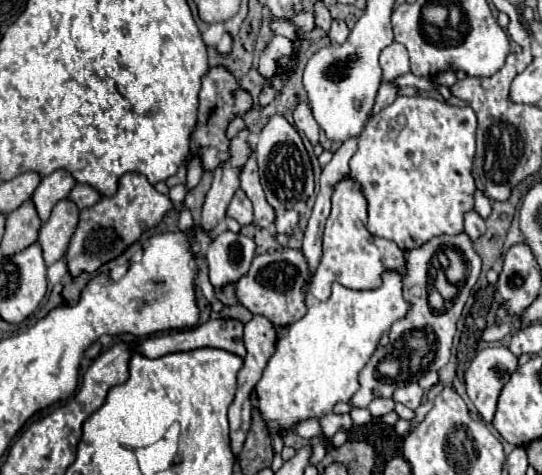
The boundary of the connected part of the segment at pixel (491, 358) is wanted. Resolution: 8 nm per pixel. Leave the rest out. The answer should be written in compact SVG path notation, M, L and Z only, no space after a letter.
M487 347L475 355L465 371L467 395L485 423L493 423L497 397L517 369L517 357L507 347Z

